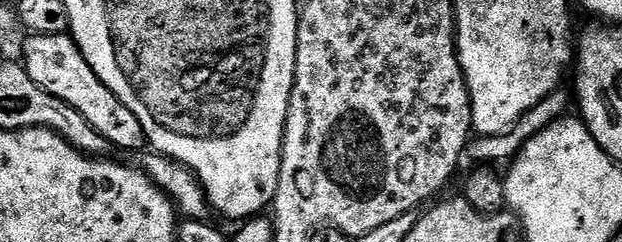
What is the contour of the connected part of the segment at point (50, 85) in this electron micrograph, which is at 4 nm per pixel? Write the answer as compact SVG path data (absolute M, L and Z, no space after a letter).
M69 33L56 36L32 34L25 40L26 47L22 54L26 57L26 71L36 84L40 84L40 88L44 88L44 92L76 108L76 112L80 112L80 116L84 116L84 120L88 120L88 124L92 124L92 128L96 128L96 132L100 132L100 136L104 136L111 147L138 150L147 145L146 133L140 128L140 120L136 120L134 113L109 90L104 80L92 72L88 60L84 60L80 48Z

